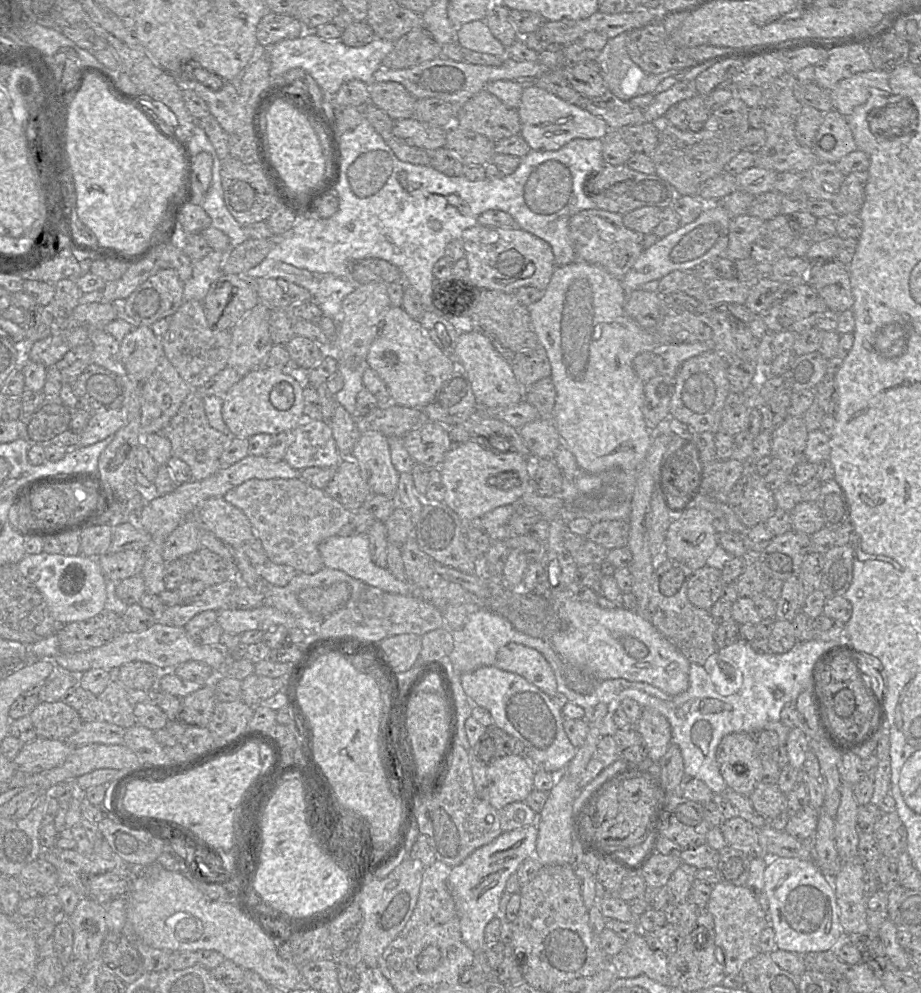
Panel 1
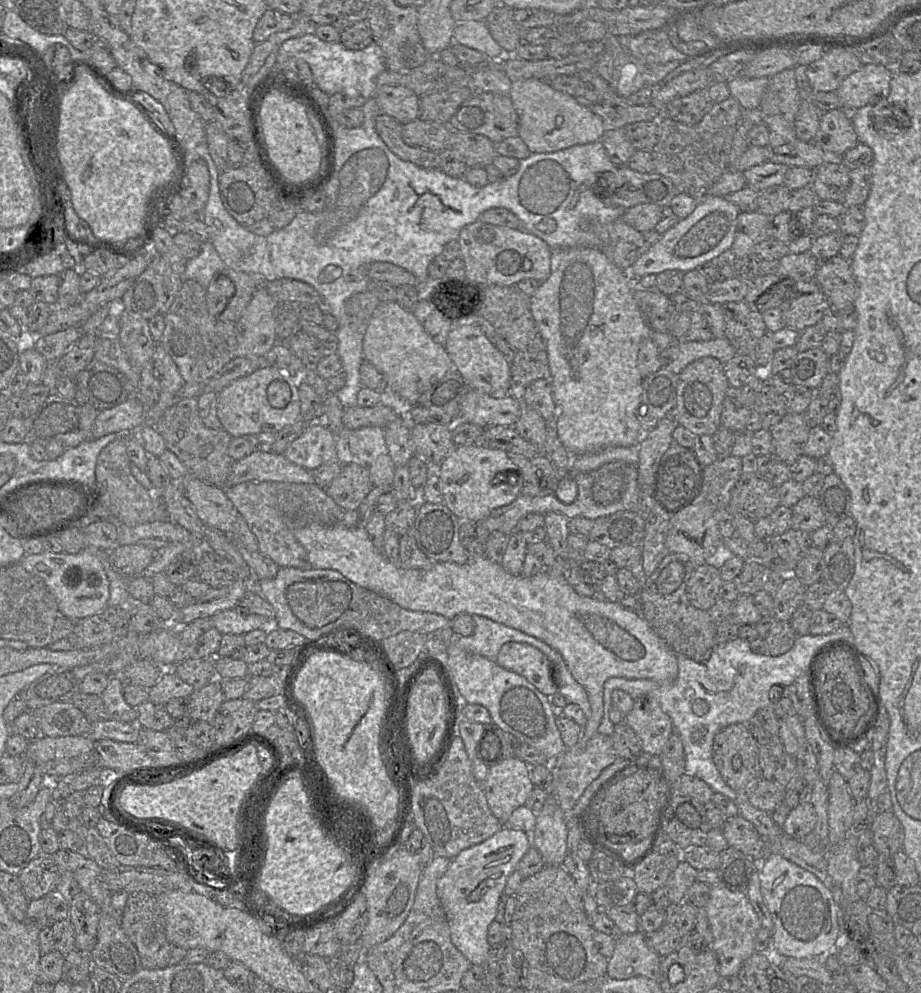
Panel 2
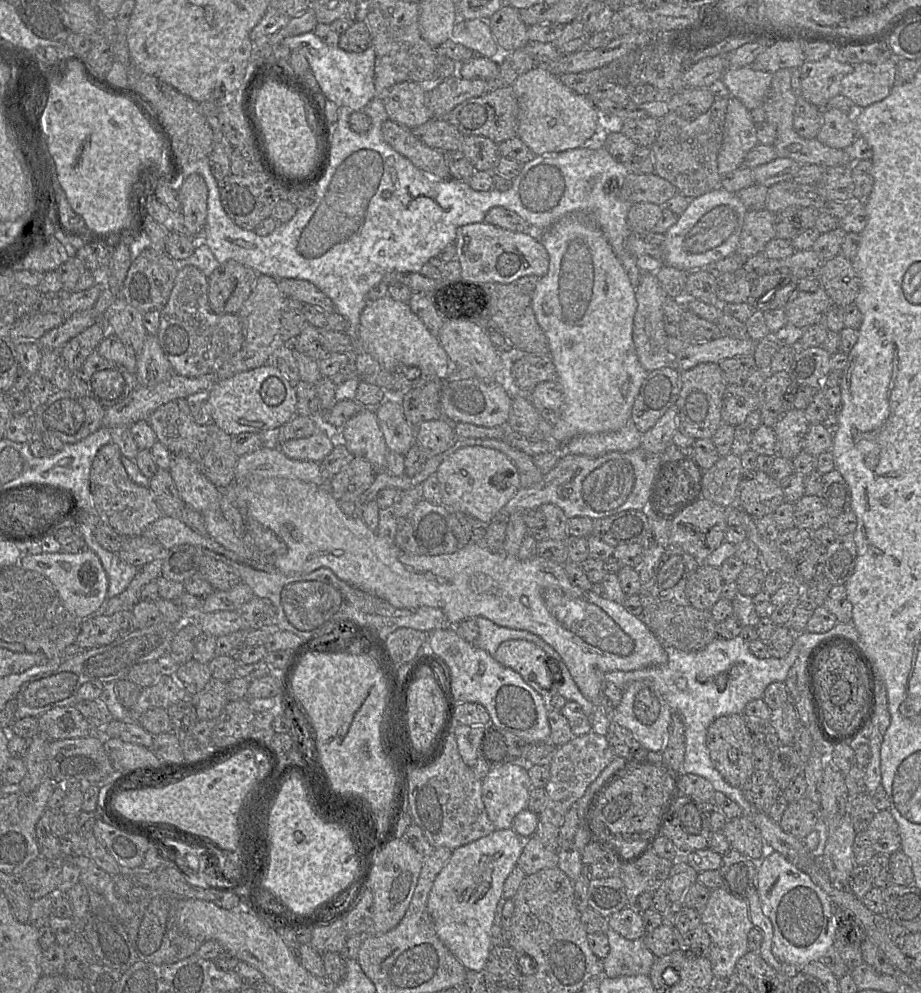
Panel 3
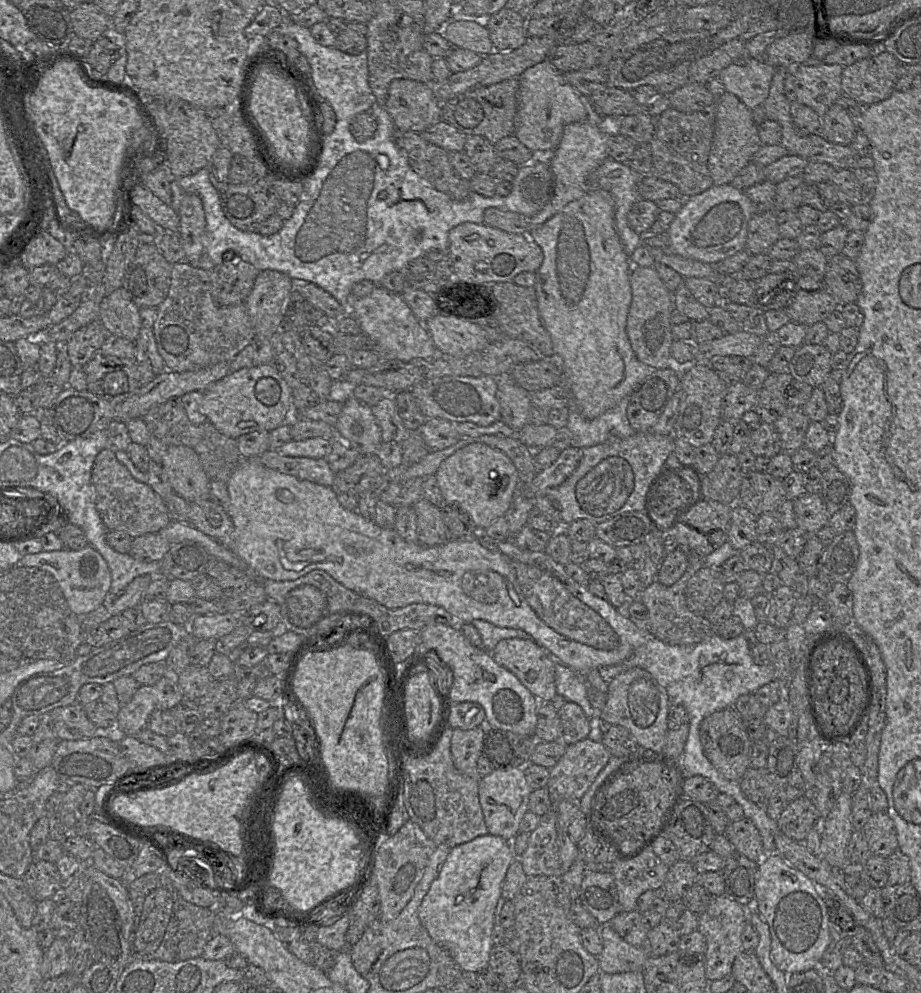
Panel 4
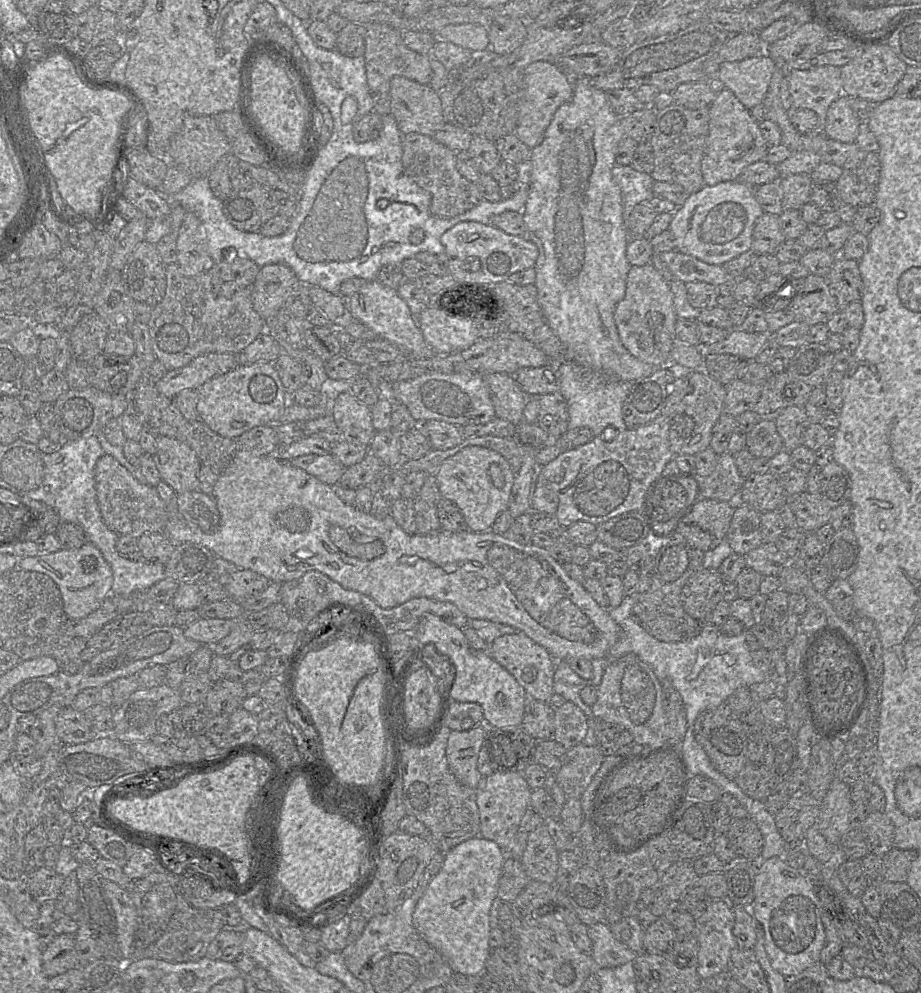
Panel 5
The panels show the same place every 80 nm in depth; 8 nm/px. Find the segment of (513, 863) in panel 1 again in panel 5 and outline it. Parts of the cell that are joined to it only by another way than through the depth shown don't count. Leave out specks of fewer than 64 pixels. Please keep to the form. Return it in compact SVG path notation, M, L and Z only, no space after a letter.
M476 836L445 853L441 869L431 880L413 912L413 925L436 949L454 973L482 975L491 951L490 910L507 856L494 841Z

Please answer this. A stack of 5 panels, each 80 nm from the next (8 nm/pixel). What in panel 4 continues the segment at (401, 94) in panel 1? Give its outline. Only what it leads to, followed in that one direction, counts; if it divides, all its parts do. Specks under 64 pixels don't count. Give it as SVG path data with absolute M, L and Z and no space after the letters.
M394 79L390 83L385 109L400 131L421 133L442 120L435 87L412 79Z

